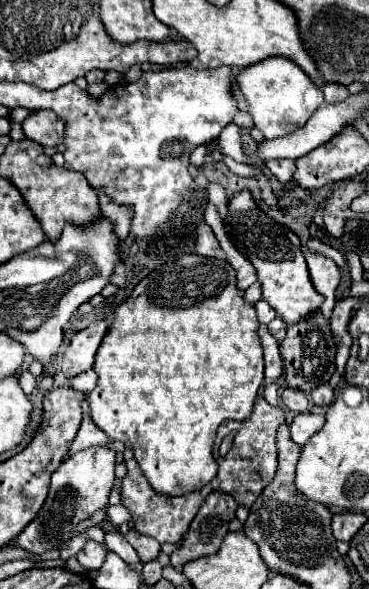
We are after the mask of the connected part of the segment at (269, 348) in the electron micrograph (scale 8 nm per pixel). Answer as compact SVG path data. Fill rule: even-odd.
M263 323L259 325L259 337L261 337L261 345L263 345L263 357L265 357L265 383L269 383L283 375L281 355L277 349L277 341L267 331L267 325L263 325Z

